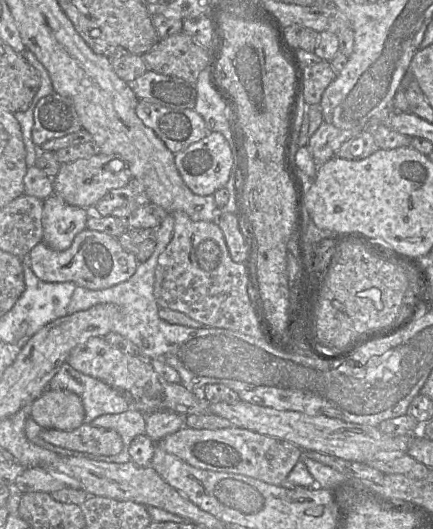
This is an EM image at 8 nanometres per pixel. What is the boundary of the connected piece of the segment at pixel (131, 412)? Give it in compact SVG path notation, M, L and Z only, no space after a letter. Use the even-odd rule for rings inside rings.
M129 408L125 412L118 414L98 416L89 425L113 429L122 438L123 447L120 453L108 456L85 457L104 462L126 463L131 461L129 454L131 442L136 436L146 433L145 414L133 408Z

